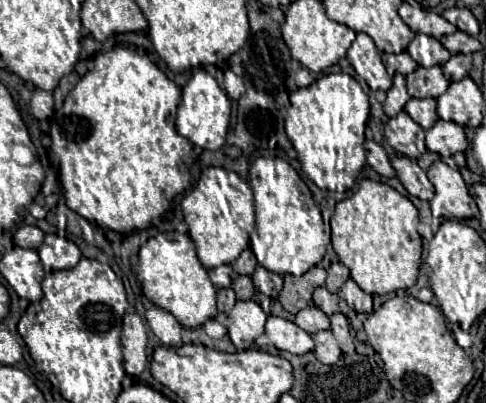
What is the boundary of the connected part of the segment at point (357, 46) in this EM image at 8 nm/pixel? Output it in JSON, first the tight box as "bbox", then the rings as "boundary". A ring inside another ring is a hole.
{"bbox":[348,34,392,90],"boundary":[[[356,34],[356,40],[348,48],[348,62],[354,66],[356,74],[368,82],[372,90],[388,90],[392,86],[392,76],[388,76],[380,54],[368,34]]]}

